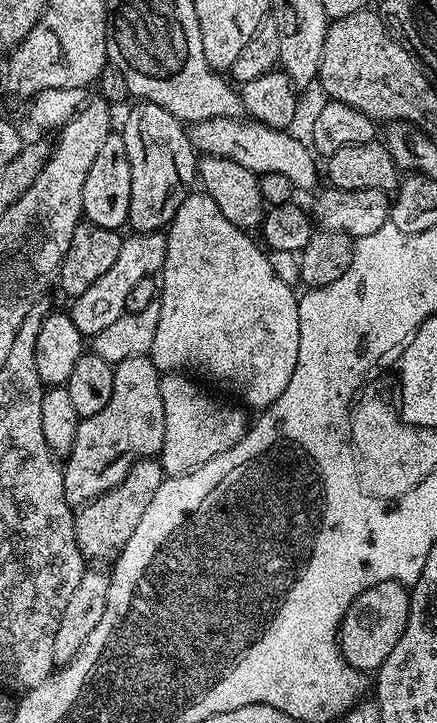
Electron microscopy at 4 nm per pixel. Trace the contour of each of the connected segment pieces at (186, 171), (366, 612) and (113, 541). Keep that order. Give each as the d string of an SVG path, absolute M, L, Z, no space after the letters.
M147 102L132 105L122 127L126 158L130 158L130 210L127 227L133 233L159 232L172 223L174 214L178 214L178 206L182 206L197 183L198 153L192 147L185 125L174 118L170 110L162 110L162 106Z
M397 580L378 582L378 586L370 586L352 603L350 610L344 615L340 624L340 655L350 666L359 672L375 673L376 669L390 658L390 650L398 646L398 638L406 630L406 622L410 614L410 592Z
M159 459L139 460L126 474L126 478L118 482L118 486L114 486L114 490L106 490L106 494L75 509L74 534L85 561L115 561L126 546L130 534L134 534L134 529L137 528L142 514L146 514L146 506L150 506L154 493L157 492L158 486L162 486L165 478L164 468L160 465Z

